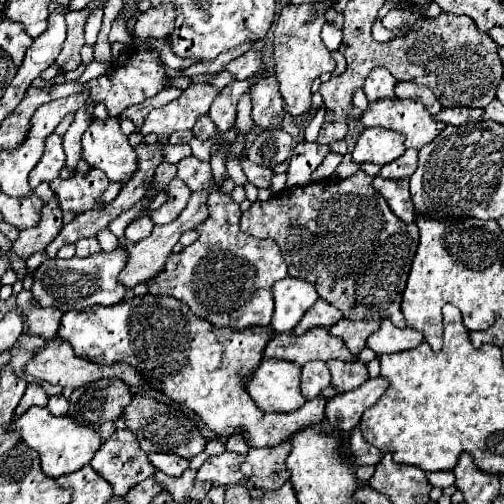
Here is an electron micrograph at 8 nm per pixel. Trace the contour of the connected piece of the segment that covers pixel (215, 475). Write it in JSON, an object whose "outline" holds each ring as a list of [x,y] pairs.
{"outline":[[[223,452],[219,456],[211,456],[197,472],[197,480],[211,482],[213,486],[233,486],[243,480],[243,472],[239,470],[243,456],[235,452]]]}

